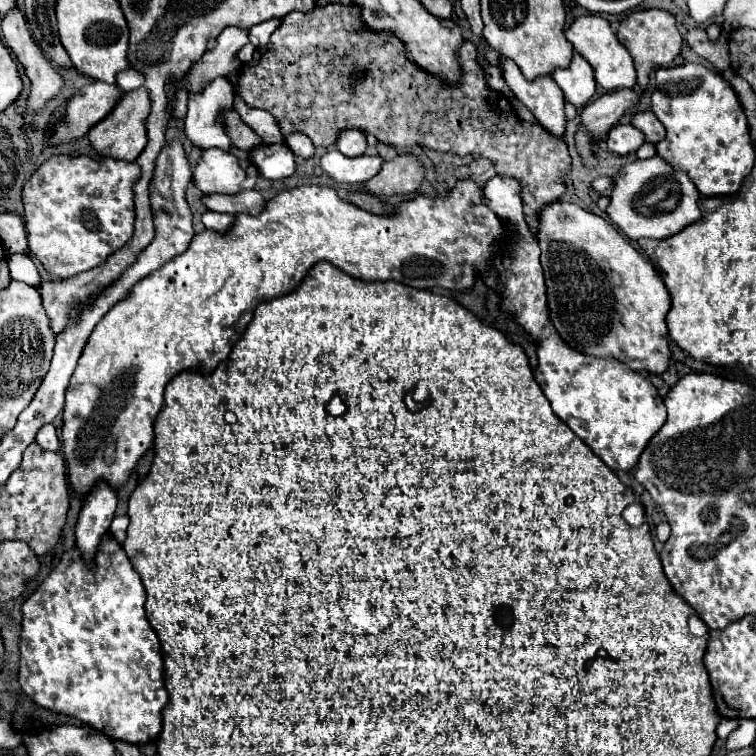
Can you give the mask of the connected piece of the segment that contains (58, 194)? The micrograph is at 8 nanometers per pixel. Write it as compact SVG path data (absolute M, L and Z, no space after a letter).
M52 157L44 161L22 189L24 219L28 231L28 249L44 265L44 269L58 277L68 279L82 271L94 269L106 261L114 251L122 249L134 235L134 181L138 179L136 163L122 163L116 159L92 157Z

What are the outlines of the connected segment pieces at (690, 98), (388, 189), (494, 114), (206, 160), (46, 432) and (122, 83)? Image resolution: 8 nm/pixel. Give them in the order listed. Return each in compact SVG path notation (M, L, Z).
M698 63L656 71L652 111L666 127L666 139L656 143L658 155L686 171L706 197L734 195L754 165L754 147L742 105L724 77Z
M398 155L382 165L382 171L366 181L366 189L374 195L412 193L424 181L424 163L416 155Z
M328 3L328 5L322 5L322 7L314 7L312 11L308 13L288 13L284 19L282 19L282 25L272 33L270 37L270 43L268 43L268 49L264 49L262 53L262 61L258 63L252 63L250 67L242 67L240 73L238 73L238 87L236 87L236 93L244 99L244 103L248 107L256 107L256 109L264 109L268 113L272 113L272 117L278 121L278 127L282 131L282 135L286 137L288 133L304 133L308 135L314 143L314 147L332 147L336 143L336 137L342 129L362 129L362 131L368 131L372 133L378 141L386 143L386 145L392 145L392 147L406 147L406 145L426 145L426 147L432 147L432 149L438 149L438 151L450 151L450 153L456 153L456 155L482 155L482 157L488 157L496 163L496 171L498 175L506 175L506 177L514 177L520 181L522 185L522 199L524 199L524 217L526 217L526 223L530 228L530 231L537 239L539 232L538 213L560 199L560 195L566 191L560 175L568 173L570 171L570 155L568 155L568 145L546 133L540 125L534 125L534 123L528 123L528 121L522 121L514 115L514 109L508 105L508 101L504 99L504 95L498 95L498 109L490 105L490 95L494 93L488 83L484 81L484 71L482 67L478 65L478 53L476 53L476 47L472 43L464 43L462 49L460 49L460 65L462 65L462 71L464 71L464 77L458 81L456 87L450 87L446 85L444 81L438 81L436 77L432 77L430 73L424 73L418 65L414 65L412 61L408 61L404 57L404 45L398 43L396 37L388 37L388 35L374 35L374 33L368 33L364 31L362 23L360 23L360 17L358 17L358 7L354 5L342 5L342 3Z
M204 149L194 169L192 181L202 193L240 193L252 189L258 179L258 169L252 163L242 163L228 151Z
M52 423L42 425L38 435L36 435L36 443L42 445L42 449L46 449L46 451L60 451L60 441L58 441L58 435L56 435L56 427Z
M127 69L117 74L116 83L123 92L127 92L142 87L142 77L138 77L138 72L134 69Z

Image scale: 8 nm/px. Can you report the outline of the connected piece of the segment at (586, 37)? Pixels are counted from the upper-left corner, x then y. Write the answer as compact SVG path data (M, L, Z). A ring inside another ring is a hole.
M584 15L580 19L576 19L568 31L566 31L566 39L574 45L574 49L592 65L594 69L594 77L596 83L604 89L604 91L616 91L622 87L634 87L636 85L636 71L634 71L634 61L630 61L630 53L628 49L618 41L616 33L612 33L610 23L600 17L600 15Z

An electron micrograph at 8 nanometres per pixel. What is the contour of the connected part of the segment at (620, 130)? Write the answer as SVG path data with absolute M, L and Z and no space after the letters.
M626 123L626 125L612 127L610 133L608 133L606 143L608 143L608 149L612 153L626 157L630 153L636 153L646 143L646 139L644 139L644 135L634 125Z

